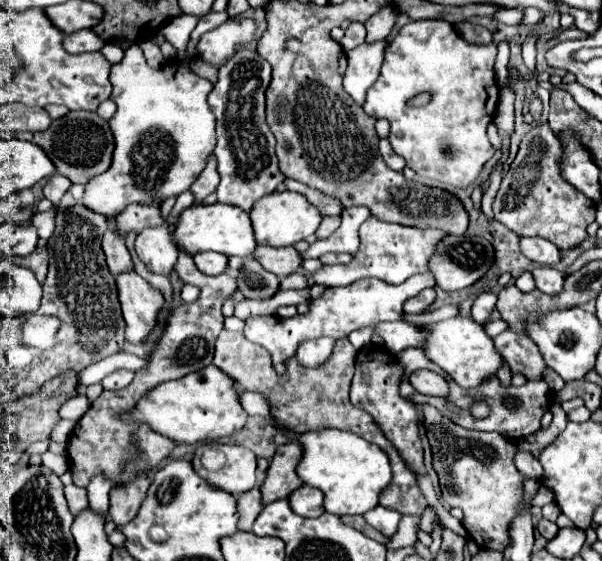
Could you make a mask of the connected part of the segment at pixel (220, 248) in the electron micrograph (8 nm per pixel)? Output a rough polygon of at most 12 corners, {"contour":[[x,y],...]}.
{"contour":[[224,203],[192,205],[172,241],[188,255],[248,257],[248,213]]}

